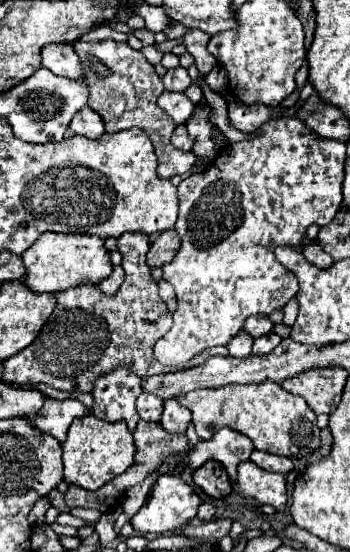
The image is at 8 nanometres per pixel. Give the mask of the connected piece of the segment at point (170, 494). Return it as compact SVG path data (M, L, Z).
M164 473L156 479L156 483L152 485L152 493L148 495L148 501L142 505L142 509L130 519L132 527L138 533L166 533L166 531L174 531L180 529L184 525L190 523L190 519L196 517L198 513L198 505L200 505L200 497L194 493L194 489L190 485L186 485L180 477L176 477L174 473Z

